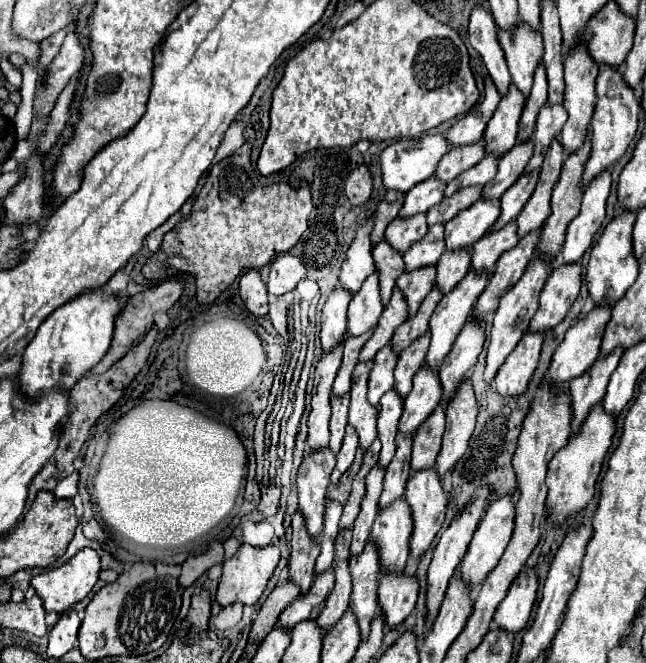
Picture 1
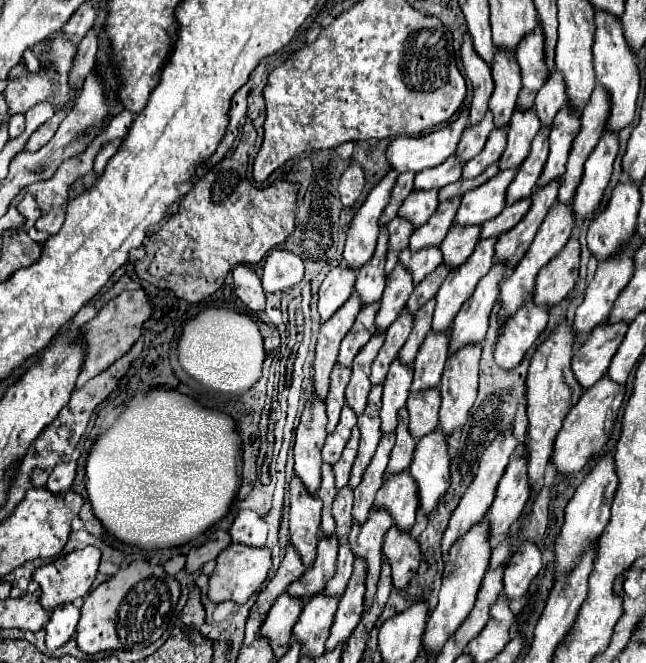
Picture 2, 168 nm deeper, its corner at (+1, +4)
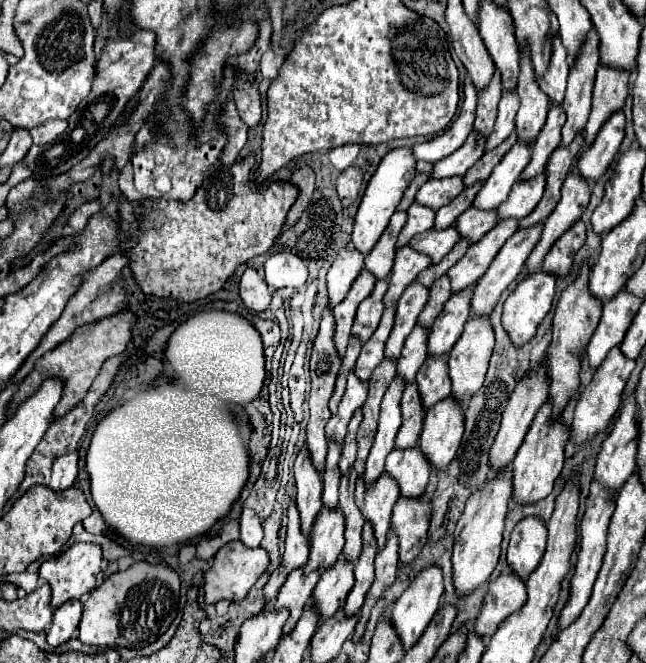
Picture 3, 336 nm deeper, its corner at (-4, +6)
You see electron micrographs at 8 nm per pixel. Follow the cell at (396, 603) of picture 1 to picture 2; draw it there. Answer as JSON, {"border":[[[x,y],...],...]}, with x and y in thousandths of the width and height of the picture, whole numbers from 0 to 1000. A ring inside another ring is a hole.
{"border":[[[607,793],[594,808],[591,824],[594,842],[607,857],[607,878],[613,890],[628,890],[638,869],[644,869],[650,854],[650,827],[647,817],[635,811],[632,802]]]}

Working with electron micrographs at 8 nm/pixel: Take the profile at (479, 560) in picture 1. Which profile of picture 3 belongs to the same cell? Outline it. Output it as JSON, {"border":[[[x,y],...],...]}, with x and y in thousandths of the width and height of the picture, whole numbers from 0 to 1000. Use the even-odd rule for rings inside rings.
{"border":[[[847,606],[834,615],[834,624],[828,627],[807,676],[800,679],[800,688],[794,694],[794,754],[803,760],[831,757],[853,745],[859,721],[868,715],[872,706],[872,682],[875,670],[881,664],[881,649],[875,643],[875,633],[865,630],[865,637],[853,637],[853,612]]]}

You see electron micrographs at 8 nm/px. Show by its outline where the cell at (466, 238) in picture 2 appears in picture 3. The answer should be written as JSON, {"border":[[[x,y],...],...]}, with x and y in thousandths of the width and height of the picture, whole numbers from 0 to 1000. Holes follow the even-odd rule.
{"border":[[[726,311],[711,329],[707,329],[707,347],[714,356],[723,356],[729,365],[738,365],[748,353],[754,353],[766,338],[772,335],[769,317],[741,317],[735,311]]]}

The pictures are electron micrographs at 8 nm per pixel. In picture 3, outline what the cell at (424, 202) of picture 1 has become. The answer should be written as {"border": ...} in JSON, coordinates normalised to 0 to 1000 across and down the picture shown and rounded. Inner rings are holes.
{"border":[[[732,196],[726,202],[723,214],[704,232],[698,232],[673,247],[667,268],[720,265],[720,259],[748,235],[751,214],[754,214],[754,208],[748,208],[748,202],[735,202],[735,196]]]}

